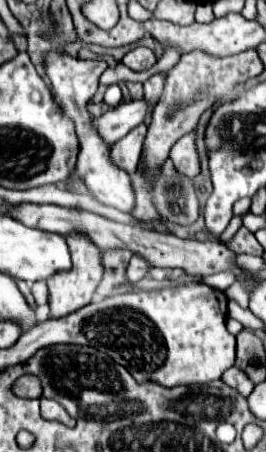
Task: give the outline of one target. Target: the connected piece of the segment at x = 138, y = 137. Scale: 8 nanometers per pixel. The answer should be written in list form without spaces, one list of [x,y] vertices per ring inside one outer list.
[[[140,124],[134,130],[130,130],[124,138],[120,138],[112,148],[110,148],[110,158],[116,166],[126,170],[128,174],[136,172],[136,166],[140,162],[142,154],[142,144],[144,144],[144,134],[146,126]]]

